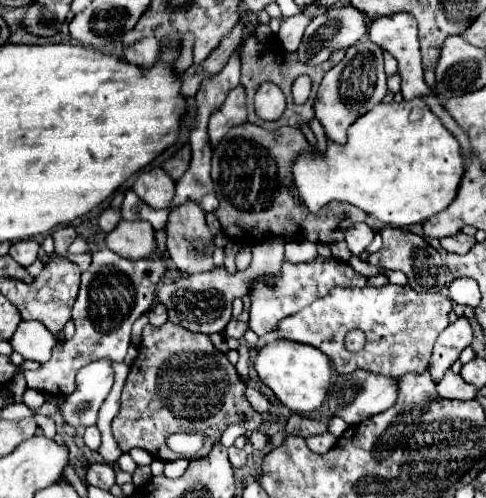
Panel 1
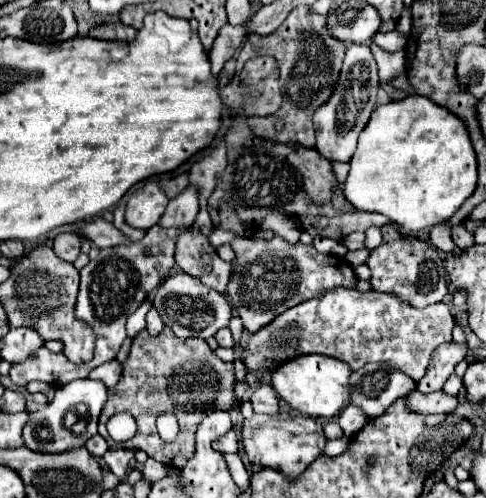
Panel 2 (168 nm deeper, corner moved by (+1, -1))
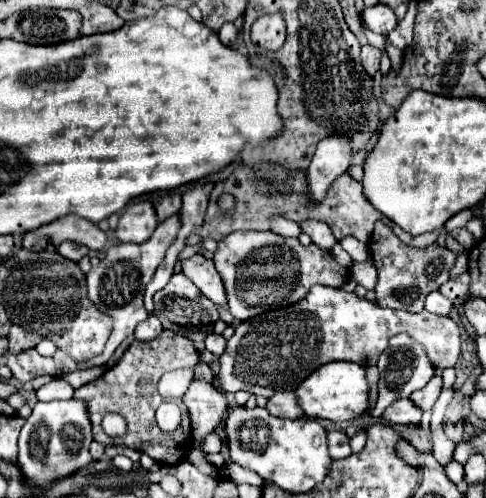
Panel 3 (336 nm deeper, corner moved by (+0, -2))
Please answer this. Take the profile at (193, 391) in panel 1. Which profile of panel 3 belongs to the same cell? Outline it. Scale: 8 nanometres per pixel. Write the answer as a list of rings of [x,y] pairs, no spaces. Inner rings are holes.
[[[162,331],[156,339],[152,341],[134,341],[124,357],[112,367],[108,369],[102,377],[98,377],[96,381],[76,389],[74,399],[82,399],[86,403],[88,409],[88,417],[92,423],[92,437],[94,441],[102,443],[102,445],[110,445],[110,443],[118,443],[118,445],[128,445],[136,451],[148,453],[152,459],[156,459],[162,465],[178,465],[180,461],[186,461],[192,441],[190,441],[190,419],[188,419],[188,411],[186,407],[180,403],[182,409],[182,421],[180,421],[180,429],[178,431],[162,431],[156,425],[154,413],[158,409],[158,405],[162,403],[162,397],[158,395],[158,381],[166,371],[172,369],[180,369],[180,367],[196,367],[198,377],[202,377],[202,381],[214,381],[214,375],[210,371],[210,367],[206,363],[200,361],[198,351],[194,347],[194,343],[178,333],[170,333],[170,331]],[[108,413],[118,413],[126,419],[126,433],[122,437],[106,437],[104,429],[102,429],[102,419]]]

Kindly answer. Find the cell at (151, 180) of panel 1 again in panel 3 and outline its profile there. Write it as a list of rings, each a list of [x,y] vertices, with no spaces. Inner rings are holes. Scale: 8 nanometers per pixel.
[[[150,201],[130,203],[120,215],[120,223],[114,231],[120,243],[144,243],[154,233],[158,221]]]

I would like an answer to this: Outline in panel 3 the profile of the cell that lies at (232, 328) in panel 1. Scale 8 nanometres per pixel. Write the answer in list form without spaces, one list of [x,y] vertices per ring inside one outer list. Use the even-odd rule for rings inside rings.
[[[210,333],[210,335],[206,337],[206,341],[204,341],[204,347],[206,347],[210,353],[214,353],[216,357],[220,357],[220,355],[222,355],[222,349],[226,347],[226,339],[224,339],[222,335]]]

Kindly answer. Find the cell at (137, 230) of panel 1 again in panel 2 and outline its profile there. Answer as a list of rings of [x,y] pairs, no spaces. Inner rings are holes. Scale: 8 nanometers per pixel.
[[[95,218],[93,222],[81,226],[77,232],[87,236],[97,248],[113,248],[121,244],[131,244],[131,238],[127,234],[123,234],[119,228],[113,226],[113,222],[107,222],[103,218]]]

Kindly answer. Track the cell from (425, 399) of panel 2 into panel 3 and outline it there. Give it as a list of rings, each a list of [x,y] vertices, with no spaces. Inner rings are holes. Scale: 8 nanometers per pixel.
[[[402,399],[402,401],[394,401],[394,405],[386,407],[386,411],[382,413],[382,419],[386,423],[418,423],[422,417],[422,409],[414,409],[414,403],[410,403],[410,399]]]

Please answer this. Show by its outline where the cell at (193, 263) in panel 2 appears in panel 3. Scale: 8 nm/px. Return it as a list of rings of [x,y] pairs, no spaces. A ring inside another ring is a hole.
[[[194,255],[186,261],[182,261],[182,271],[186,273],[186,277],[190,277],[190,281],[216,305],[226,307],[226,291],[224,291],[224,283],[214,267],[214,263],[202,255]]]

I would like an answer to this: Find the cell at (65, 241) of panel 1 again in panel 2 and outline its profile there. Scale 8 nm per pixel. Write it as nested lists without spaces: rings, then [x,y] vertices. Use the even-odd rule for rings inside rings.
[[[75,232],[57,234],[57,236],[55,236],[55,242],[53,242],[53,250],[57,252],[59,258],[63,258],[63,260],[67,260],[67,262],[73,262],[73,260],[79,256],[79,250],[81,250],[79,236],[77,236]]]

